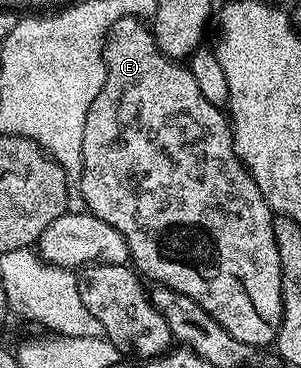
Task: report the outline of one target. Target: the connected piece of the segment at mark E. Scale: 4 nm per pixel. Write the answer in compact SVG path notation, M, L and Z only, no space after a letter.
M122 17L110 29L110 33L104 38L104 64L106 65L106 81L102 85L102 93L94 97L94 105L90 105L90 113L86 113L86 133L82 137L82 161L81 179L78 184L80 195L84 198L84 206L88 214L114 225L118 233L128 246L128 257L131 266L145 280L153 279L153 284L169 287L178 293L186 293L190 301L198 301L230 337L250 345L254 349L260 349L267 345L275 344L276 334L280 328L280 322L284 316L282 305L282 273L280 272L280 258L278 257L278 245L274 237L274 225L272 220L274 212L262 197L254 177L242 165L242 161L236 155L230 120L221 108L210 105L206 97L202 97L194 77L188 71L183 62L171 59L164 55L158 47L158 41L152 36L152 28L145 20L134 17Z

